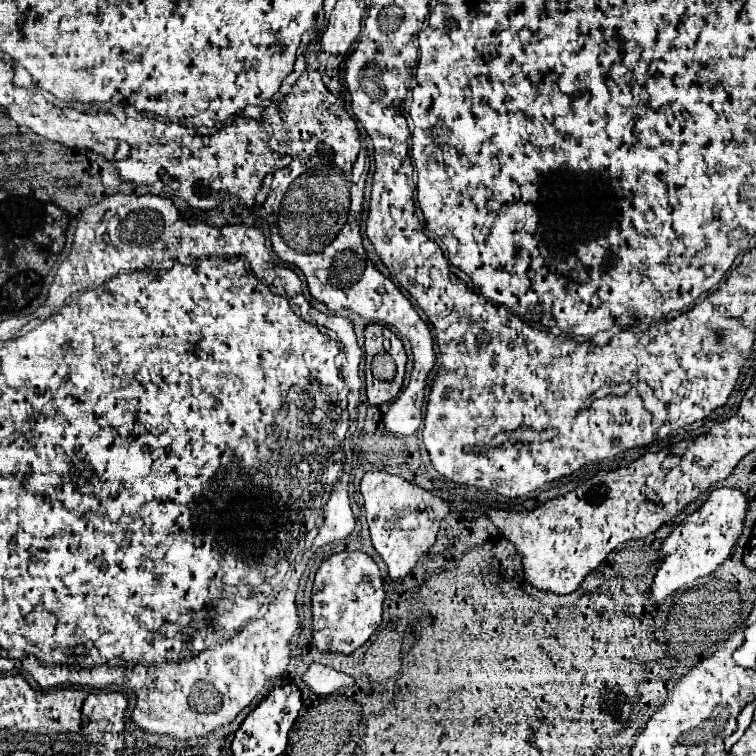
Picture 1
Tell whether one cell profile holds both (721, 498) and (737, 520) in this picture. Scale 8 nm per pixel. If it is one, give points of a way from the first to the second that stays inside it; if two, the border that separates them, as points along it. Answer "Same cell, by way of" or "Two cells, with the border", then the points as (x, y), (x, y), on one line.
Same cell, by way of (728, 508)

